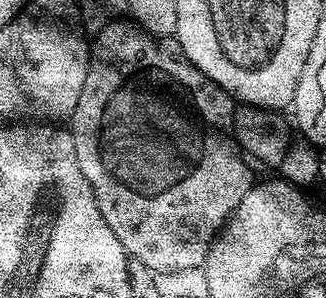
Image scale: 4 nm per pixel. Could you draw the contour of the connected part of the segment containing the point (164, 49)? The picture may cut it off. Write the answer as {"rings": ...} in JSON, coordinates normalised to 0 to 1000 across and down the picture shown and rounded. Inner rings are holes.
{"rings":[[[390,70],[380,74],[344,74],[334,87],[313,91],[307,117],[294,131],[285,124],[276,141],[264,282],[252,282],[239,362],[227,362],[215,399],[239,564],[252,591],[264,591],[264,617],[276,617],[288,644],[301,711],[313,711],[313,738],[337,752],[337,779],[362,792],[362,819],[374,819],[402,876],[448,886],[448,899],[460,899],[475,923],[497,913],[561,913],[567,899],[607,899],[626,889],[638,836],[650,829],[663,789],[684,772],[690,745],[712,728],[718,698],[742,685],[742,658],[755,658],[755,644],[767,644],[779,617],[779,574],[752,544],[748,520],[736,513],[718,473],[718,332],[669,279],[647,275],[564,185],[549,141],[528,128],[479,128],[469,114],[454,114]]]}

